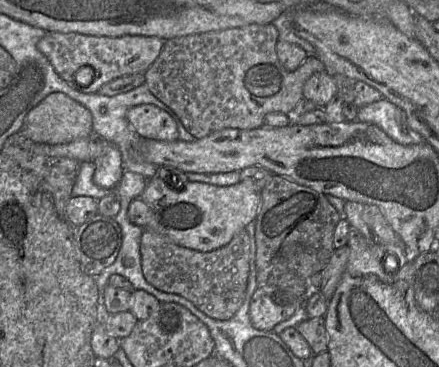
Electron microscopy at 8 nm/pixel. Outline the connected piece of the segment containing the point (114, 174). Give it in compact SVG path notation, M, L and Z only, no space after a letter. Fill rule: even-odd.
M111 145L105 154L94 162L95 173L93 180L99 187L114 191L125 171L123 158L119 149Z

